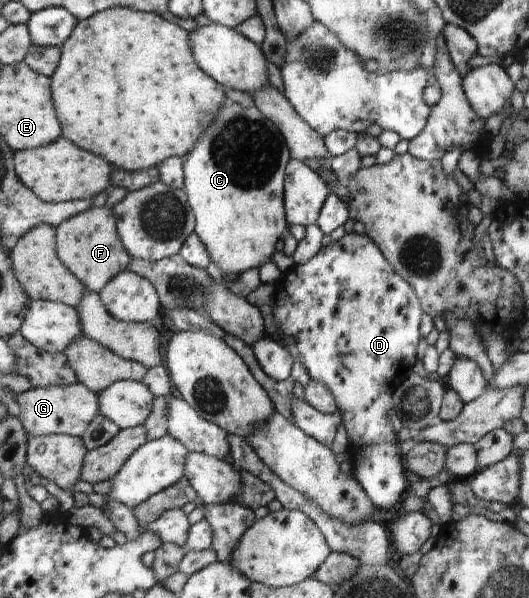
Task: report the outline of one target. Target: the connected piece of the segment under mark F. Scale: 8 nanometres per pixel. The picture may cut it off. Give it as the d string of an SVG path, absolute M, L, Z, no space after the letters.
M109 206L88 208L57 227L57 253L78 281L91 292L100 294L122 272L129 269L132 257L117 233L113 210Z

